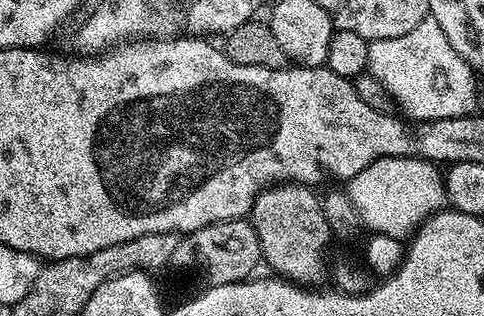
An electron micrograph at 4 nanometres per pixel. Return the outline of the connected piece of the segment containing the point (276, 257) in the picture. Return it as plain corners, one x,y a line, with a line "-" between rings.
281,182
259,191
249,215
249,221
261,240
262,261
272,275
296,282
299,286
315,288
328,273
329,266
323,262
323,249
333,235
320,195
314,194
310,185
301,182

